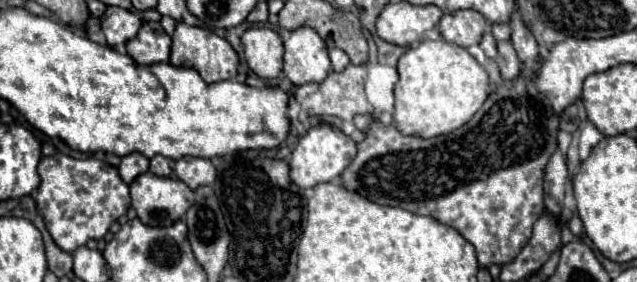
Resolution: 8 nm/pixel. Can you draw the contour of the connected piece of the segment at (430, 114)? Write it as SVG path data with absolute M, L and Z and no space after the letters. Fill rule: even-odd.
M420 41L408 49L398 61L400 81L394 87L396 107L394 123L400 133L414 137L438 137L460 129L484 105L488 89L488 73L466 53L464 47L438 41Z

